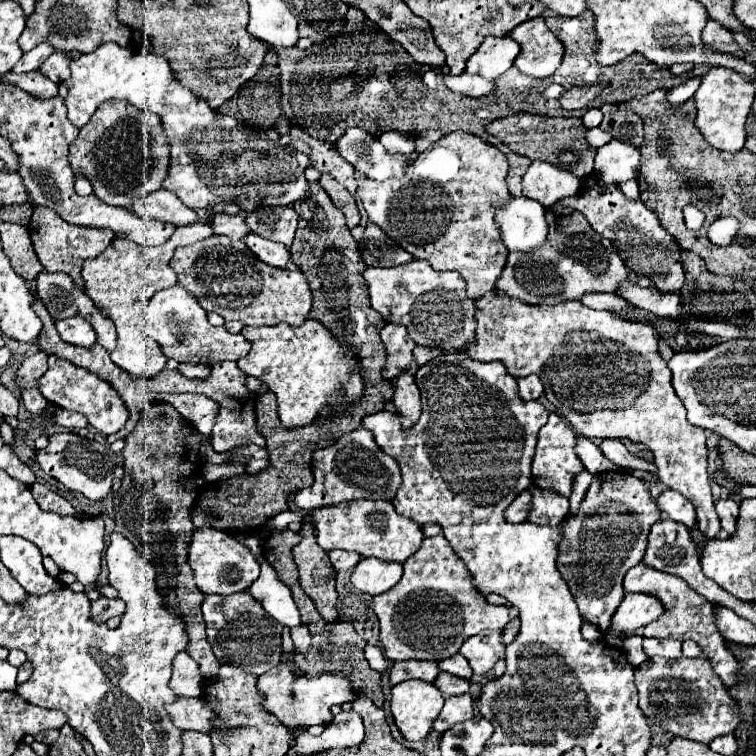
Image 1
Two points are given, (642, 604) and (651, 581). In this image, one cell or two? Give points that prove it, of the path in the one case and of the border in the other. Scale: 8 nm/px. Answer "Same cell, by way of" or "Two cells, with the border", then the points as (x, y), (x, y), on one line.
Two cells, with the border (625, 593), (645, 593), (654, 596), (664, 608), (664, 613), (660, 615), (659, 619), (641, 628), (640, 631)

